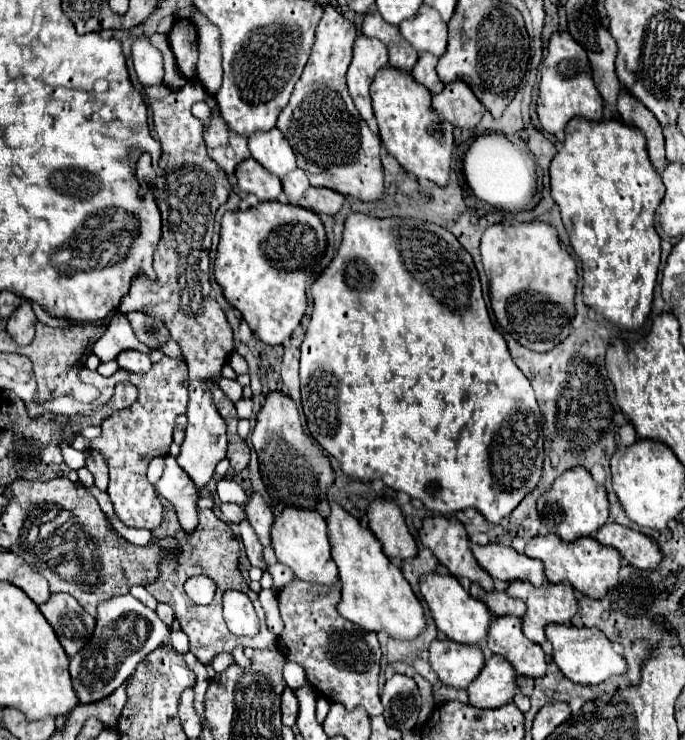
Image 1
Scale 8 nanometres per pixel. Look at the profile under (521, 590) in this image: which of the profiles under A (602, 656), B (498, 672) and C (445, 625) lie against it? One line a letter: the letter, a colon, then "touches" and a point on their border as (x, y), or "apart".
A: touches (553, 623)
B: apart
C: apart

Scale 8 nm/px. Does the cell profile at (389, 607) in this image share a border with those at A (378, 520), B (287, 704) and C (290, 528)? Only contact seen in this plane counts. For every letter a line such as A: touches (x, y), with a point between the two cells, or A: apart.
A: touches (381, 545)
B: apart
C: touches (331, 552)

